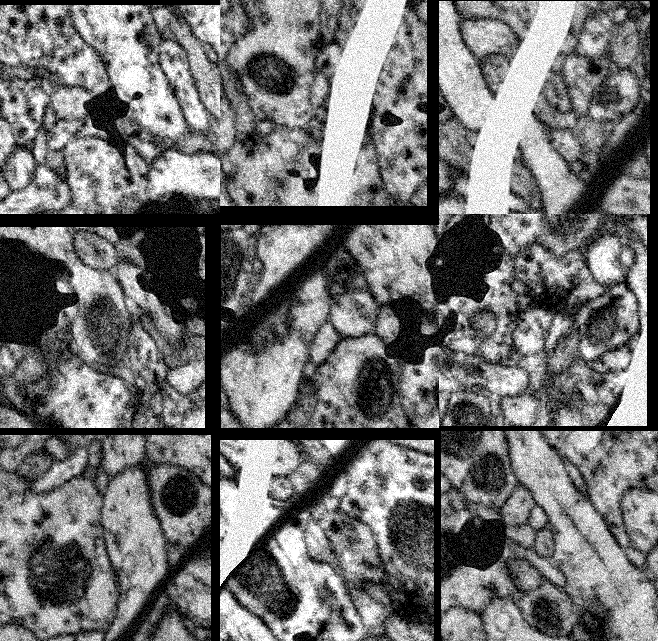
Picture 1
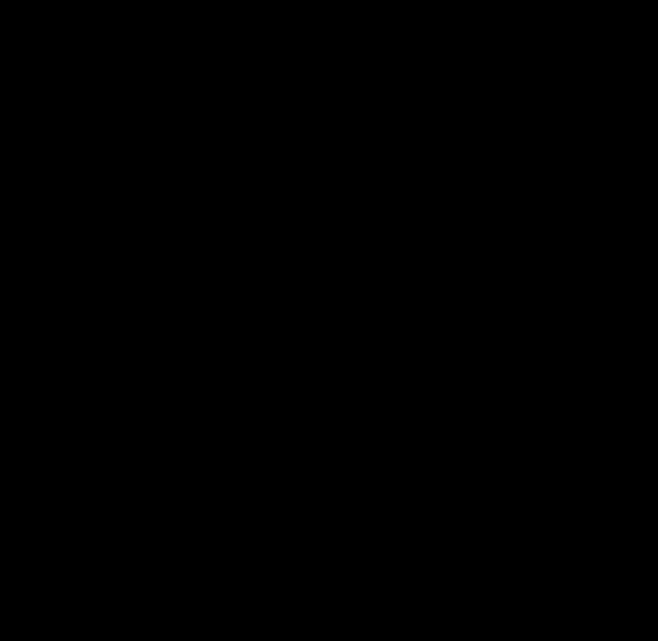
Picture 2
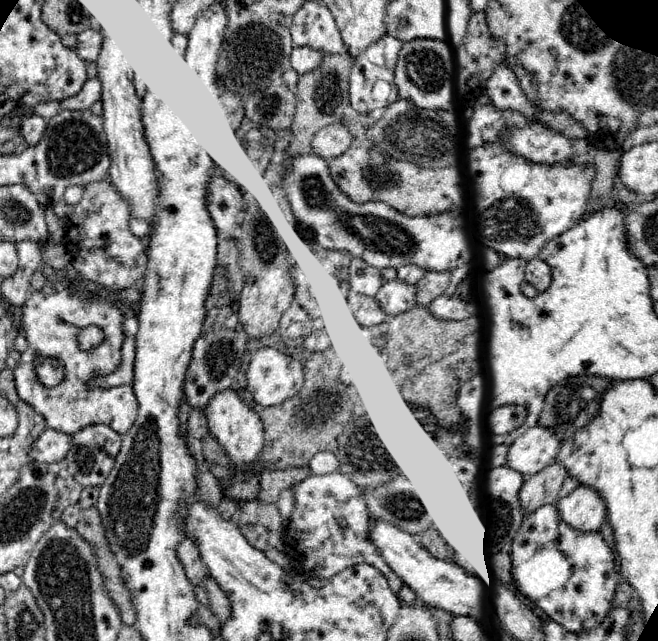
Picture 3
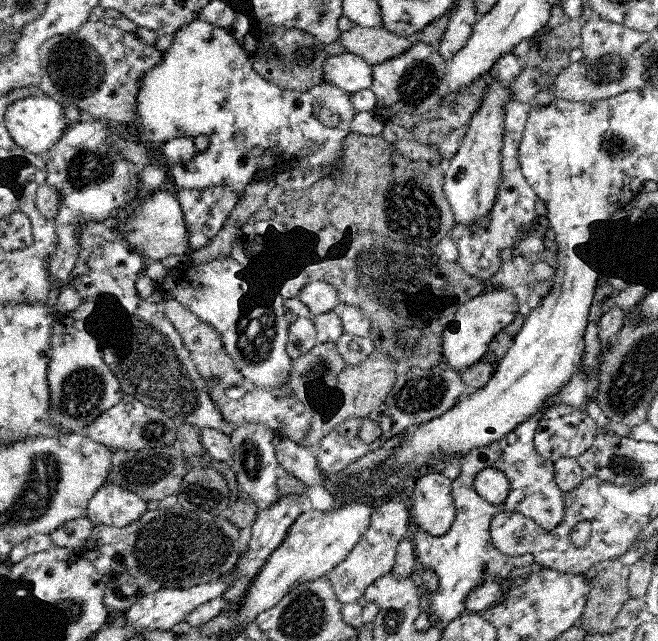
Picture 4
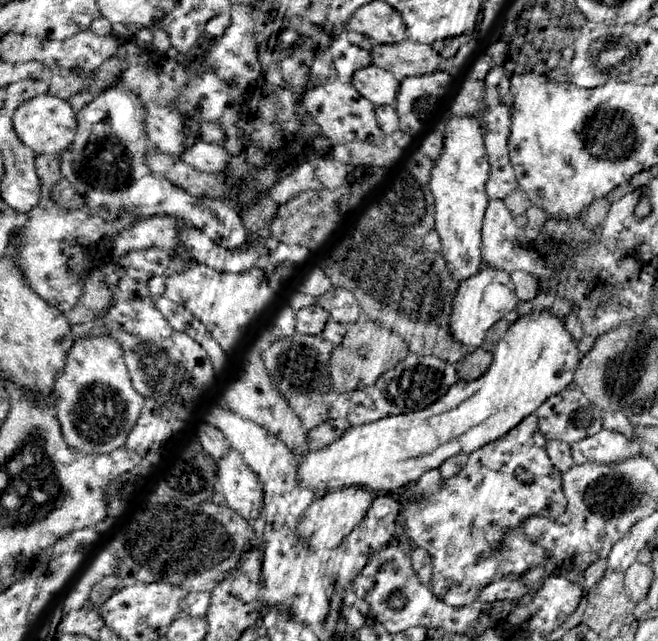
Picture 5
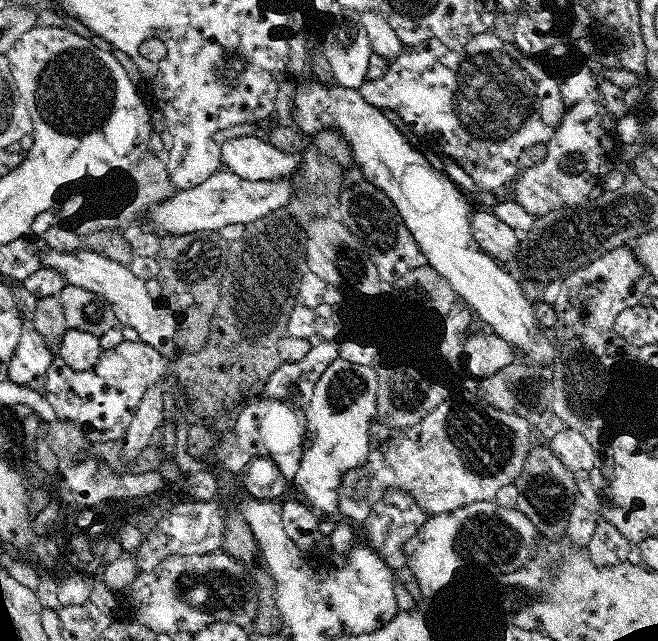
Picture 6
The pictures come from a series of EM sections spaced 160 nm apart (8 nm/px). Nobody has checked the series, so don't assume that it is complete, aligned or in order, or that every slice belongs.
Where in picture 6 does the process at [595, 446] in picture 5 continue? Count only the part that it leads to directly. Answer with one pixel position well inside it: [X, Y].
[385, 41]

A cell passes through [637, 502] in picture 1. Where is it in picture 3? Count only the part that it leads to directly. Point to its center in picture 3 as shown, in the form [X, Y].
[370, 85]

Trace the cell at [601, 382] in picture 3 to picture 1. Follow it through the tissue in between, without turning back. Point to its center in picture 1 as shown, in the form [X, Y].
[344, 274]

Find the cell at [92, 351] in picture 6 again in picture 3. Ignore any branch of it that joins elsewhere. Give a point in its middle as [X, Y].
[535, 449]

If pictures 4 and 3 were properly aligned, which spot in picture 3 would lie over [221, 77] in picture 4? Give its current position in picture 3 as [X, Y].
[595, 344]

